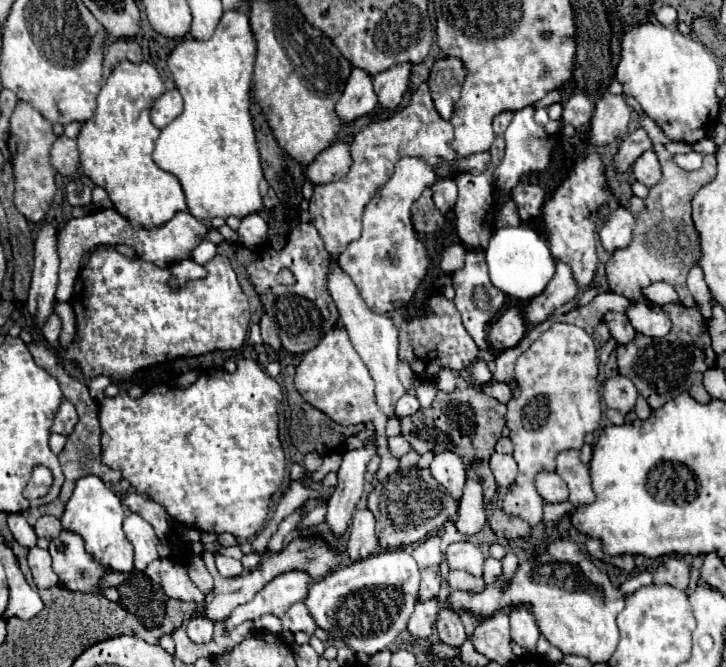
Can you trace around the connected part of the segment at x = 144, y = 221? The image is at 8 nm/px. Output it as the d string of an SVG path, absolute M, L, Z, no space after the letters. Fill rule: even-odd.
M120 62L98 94L96 116L84 122L78 134L80 164L84 174L108 192L114 208L124 218L142 228L160 226L174 218L176 212L186 210L178 178L158 168L152 160L154 142L160 130L150 122L150 108L164 90L164 82L152 64Z

